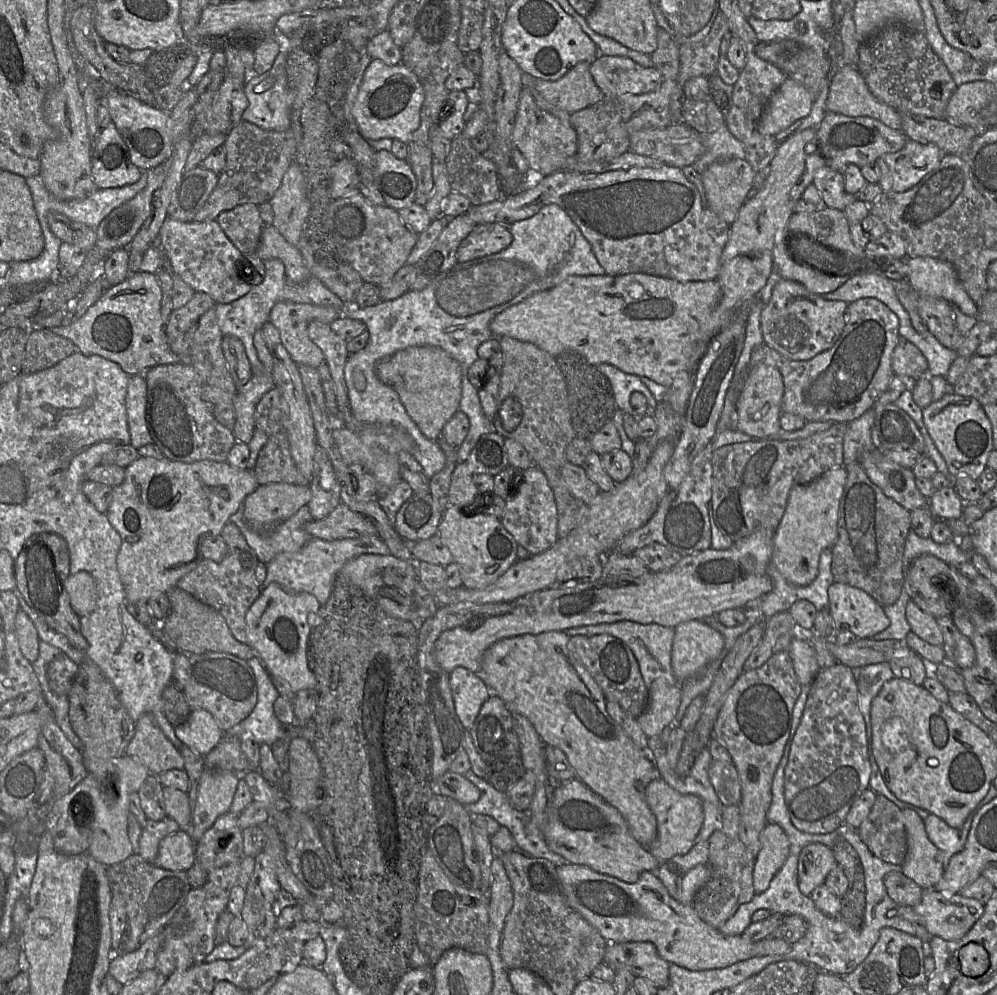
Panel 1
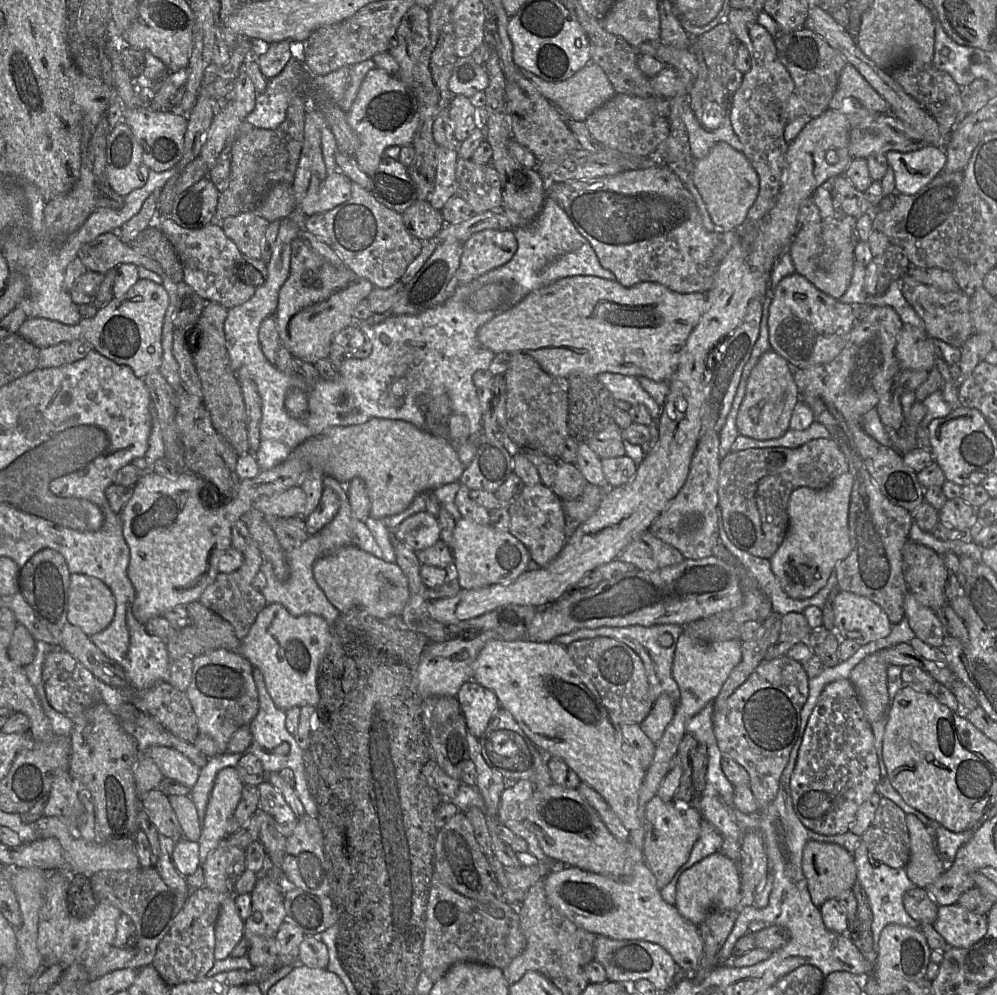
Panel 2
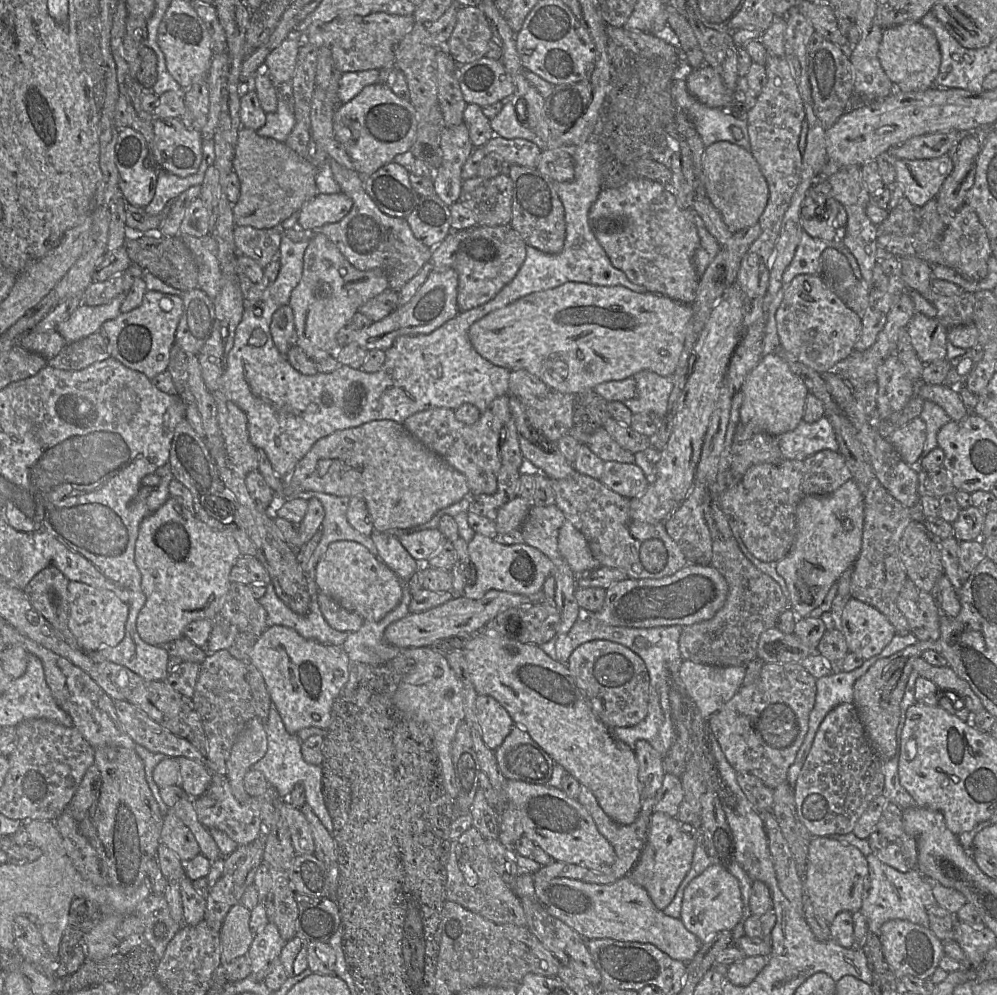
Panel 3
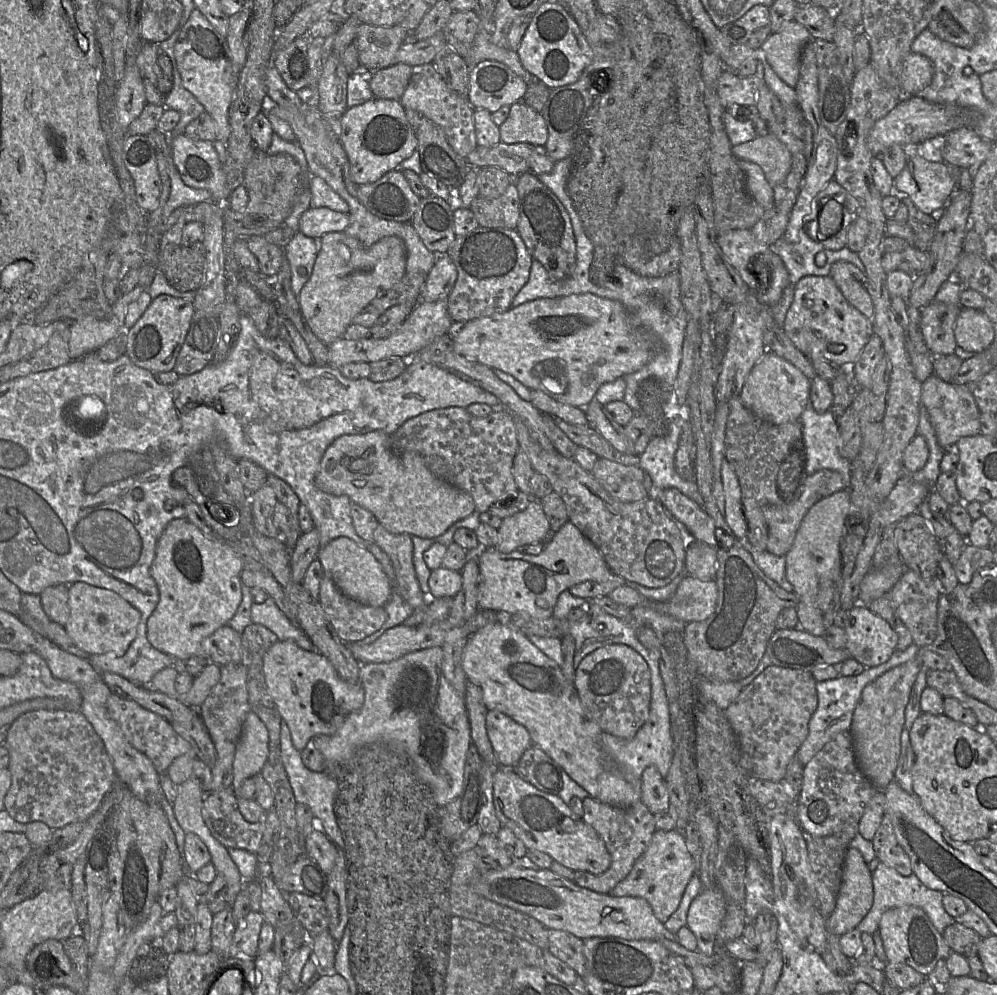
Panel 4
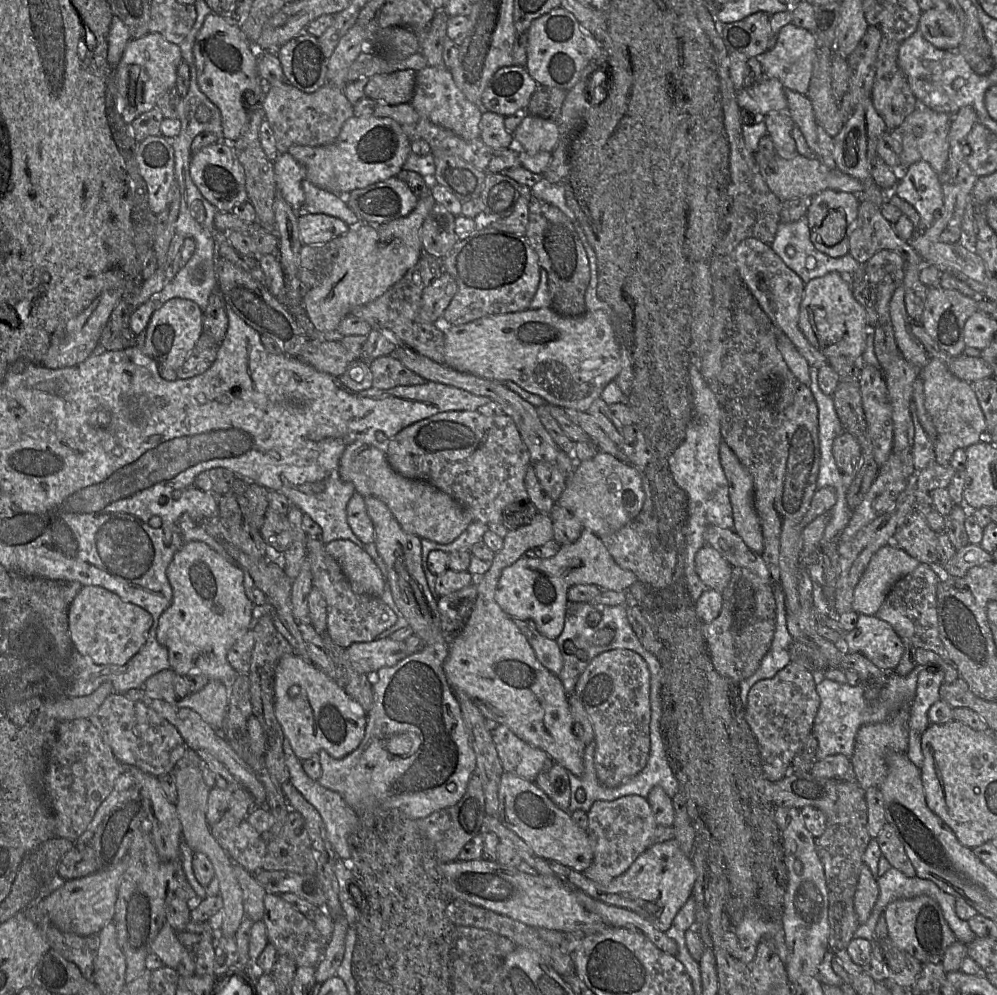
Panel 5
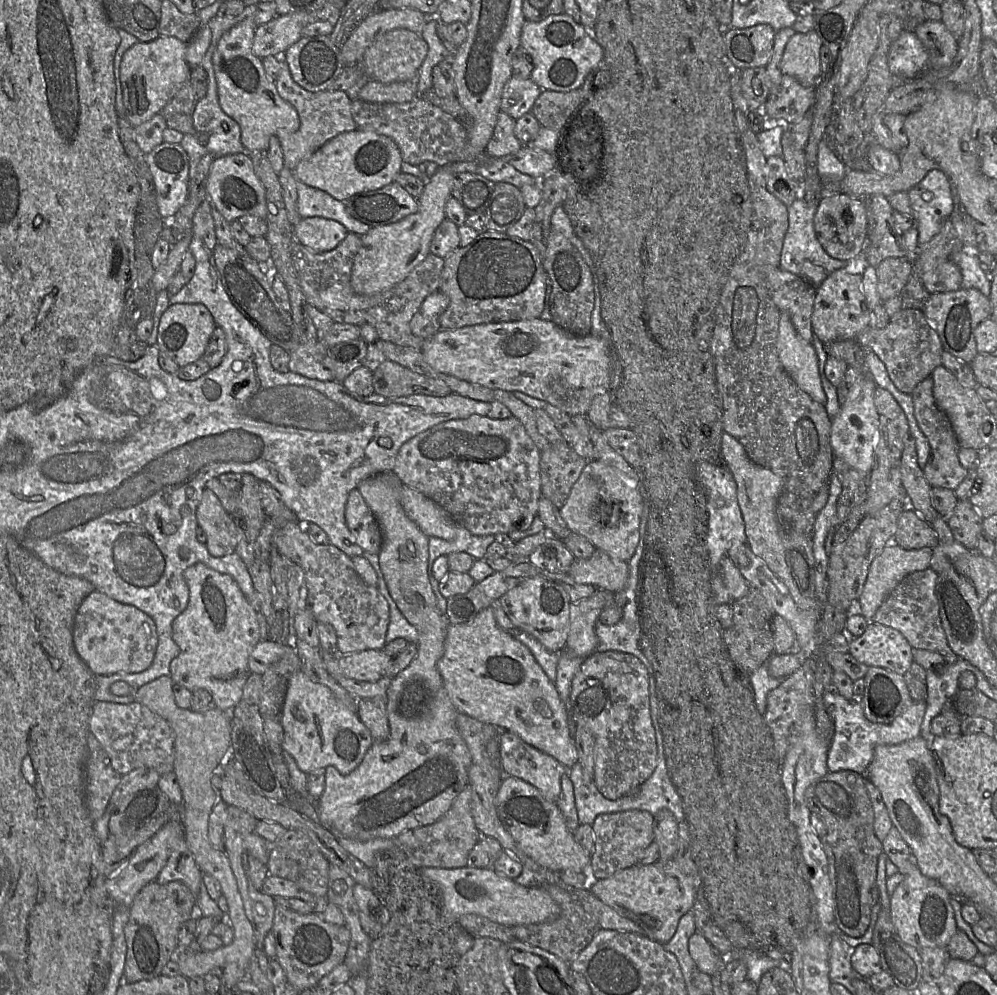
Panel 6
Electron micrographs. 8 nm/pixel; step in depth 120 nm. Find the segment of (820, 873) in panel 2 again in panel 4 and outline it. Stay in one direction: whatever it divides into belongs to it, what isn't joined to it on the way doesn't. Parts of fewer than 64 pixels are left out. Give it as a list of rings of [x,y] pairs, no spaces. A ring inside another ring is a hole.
[[[849,847],[845,854],[836,906],[826,918],[829,935],[842,936],[857,928],[873,905],[872,872],[859,850]]]

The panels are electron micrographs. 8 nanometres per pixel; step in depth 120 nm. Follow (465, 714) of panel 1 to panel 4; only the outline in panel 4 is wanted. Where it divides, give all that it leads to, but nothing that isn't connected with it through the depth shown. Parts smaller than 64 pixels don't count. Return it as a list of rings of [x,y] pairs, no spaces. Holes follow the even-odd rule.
[[[488,710],[485,719],[487,736],[501,768],[513,768],[533,744],[525,727],[497,710]]]

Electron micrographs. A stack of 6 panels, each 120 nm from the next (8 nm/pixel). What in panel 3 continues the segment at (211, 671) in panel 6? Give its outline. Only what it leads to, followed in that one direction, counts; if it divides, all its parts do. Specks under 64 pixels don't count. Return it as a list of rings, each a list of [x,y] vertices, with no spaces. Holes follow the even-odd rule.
[[[172,497],[148,515],[140,525],[135,546],[135,563],[141,573],[141,586],[146,595],[146,603],[136,621],[141,639],[150,645],[161,646],[184,637],[184,629],[191,622],[213,620],[219,616],[231,583],[230,571],[241,556],[231,531],[210,528]]]

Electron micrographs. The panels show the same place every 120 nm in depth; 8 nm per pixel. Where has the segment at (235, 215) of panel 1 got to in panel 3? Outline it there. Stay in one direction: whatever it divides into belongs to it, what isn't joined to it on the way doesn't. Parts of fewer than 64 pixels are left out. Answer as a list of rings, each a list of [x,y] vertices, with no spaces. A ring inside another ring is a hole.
[[[235,226],[234,241],[238,253],[252,258],[265,268],[280,254],[280,228],[257,229],[251,226]]]

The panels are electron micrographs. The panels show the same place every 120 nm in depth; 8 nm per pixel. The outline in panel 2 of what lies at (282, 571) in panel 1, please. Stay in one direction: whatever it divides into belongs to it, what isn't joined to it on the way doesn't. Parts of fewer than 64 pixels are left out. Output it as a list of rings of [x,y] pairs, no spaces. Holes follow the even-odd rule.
[[[324,477],[323,486],[331,488],[338,495],[338,511],[334,518],[319,532],[300,542],[298,547],[285,550],[286,560],[290,568],[289,579],[285,582],[279,581],[273,572],[272,565],[266,560],[263,560],[259,571],[262,571],[266,578],[266,586],[261,593],[267,604],[280,604],[293,616],[315,614],[332,625],[342,613],[328,600],[316,583],[313,576],[314,562],[318,558],[325,557],[346,546],[357,547],[380,559],[383,558],[383,552],[364,522],[352,514],[345,485],[331,477]]]

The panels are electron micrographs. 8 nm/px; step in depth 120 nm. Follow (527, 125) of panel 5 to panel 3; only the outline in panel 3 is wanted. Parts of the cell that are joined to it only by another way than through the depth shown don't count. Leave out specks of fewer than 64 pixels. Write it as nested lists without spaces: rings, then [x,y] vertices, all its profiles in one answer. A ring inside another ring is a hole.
[[[511,95],[501,101],[504,104],[502,110],[497,116],[490,119],[495,135],[506,139],[523,138],[531,142],[535,141],[535,133],[521,123],[521,121],[526,121],[526,104],[522,103],[522,99],[523,97],[512,97]]]

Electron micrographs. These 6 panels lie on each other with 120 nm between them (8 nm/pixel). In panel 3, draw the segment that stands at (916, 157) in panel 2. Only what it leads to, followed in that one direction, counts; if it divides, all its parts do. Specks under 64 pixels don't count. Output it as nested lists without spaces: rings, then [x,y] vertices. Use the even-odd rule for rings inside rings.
[[[950,155],[922,160],[897,159],[895,168],[895,182],[899,187],[899,195],[920,208],[929,201],[936,199],[945,179],[952,172],[953,163]]]

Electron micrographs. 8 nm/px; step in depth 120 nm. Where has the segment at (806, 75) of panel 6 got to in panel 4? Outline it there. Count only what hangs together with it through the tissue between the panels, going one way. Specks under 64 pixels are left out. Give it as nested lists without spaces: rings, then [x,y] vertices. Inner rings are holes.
[[[791,20],[769,35],[760,48],[760,56],[785,84],[795,88],[799,80],[802,49],[812,39],[803,25]]]

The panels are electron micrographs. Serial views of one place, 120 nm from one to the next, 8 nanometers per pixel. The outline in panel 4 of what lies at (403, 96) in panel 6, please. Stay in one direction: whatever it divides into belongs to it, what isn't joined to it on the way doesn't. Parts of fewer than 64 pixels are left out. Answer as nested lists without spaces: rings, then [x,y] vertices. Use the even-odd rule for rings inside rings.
[[[398,63],[376,70],[370,80],[370,88],[375,98],[400,100],[412,75],[408,64]]]

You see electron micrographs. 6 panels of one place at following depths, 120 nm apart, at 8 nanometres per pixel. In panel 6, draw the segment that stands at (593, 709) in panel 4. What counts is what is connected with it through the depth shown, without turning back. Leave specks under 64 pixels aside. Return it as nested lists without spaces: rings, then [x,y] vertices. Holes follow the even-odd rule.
[[[606,651],[585,658],[572,681],[570,717],[594,738],[594,781],[606,798],[616,800],[630,795],[651,776],[658,763],[658,750],[650,713],[648,672],[637,657]]]

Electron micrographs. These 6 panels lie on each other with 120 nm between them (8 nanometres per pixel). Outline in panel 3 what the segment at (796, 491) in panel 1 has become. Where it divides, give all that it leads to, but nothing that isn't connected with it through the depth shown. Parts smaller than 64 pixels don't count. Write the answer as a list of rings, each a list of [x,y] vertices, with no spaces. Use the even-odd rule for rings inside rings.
[[[852,478],[830,494],[809,495],[800,501],[796,509],[796,533],[792,547],[776,566],[778,574],[786,582],[790,607],[799,618],[809,616],[821,605],[831,586],[837,583],[846,569],[853,566],[862,546],[863,525],[863,494]]]

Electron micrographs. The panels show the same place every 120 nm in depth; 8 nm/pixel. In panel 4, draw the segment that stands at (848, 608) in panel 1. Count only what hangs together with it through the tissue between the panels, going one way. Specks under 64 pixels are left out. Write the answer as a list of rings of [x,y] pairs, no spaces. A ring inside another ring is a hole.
[[[861,603],[849,610],[844,630],[845,649],[865,667],[887,662],[897,650],[897,633],[886,620]]]

